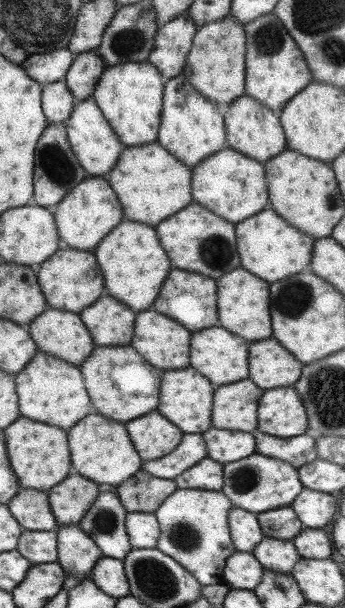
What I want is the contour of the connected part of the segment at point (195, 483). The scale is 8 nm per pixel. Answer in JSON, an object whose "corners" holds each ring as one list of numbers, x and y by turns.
{"corners":[[209,457,200,459,194,466,182,471,172,479,176,489,214,490,220,492,222,487,223,466,210,460]]}

